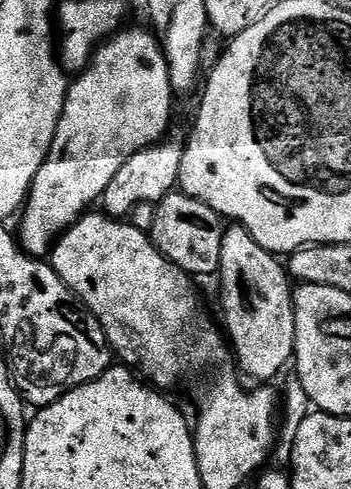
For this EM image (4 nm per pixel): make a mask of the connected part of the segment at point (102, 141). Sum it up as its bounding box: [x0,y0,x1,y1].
[19,27,175,258]

